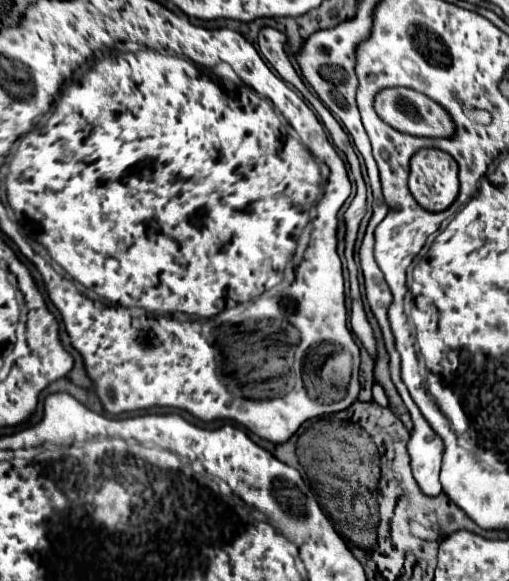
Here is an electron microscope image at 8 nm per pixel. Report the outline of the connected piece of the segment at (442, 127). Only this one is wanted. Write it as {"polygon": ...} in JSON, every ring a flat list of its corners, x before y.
{"polygon":[[402,87,382,89,374,99,374,111,384,123,388,123,400,133,408,133,416,137,450,137,454,133,454,123,450,115,438,103,412,89,402,89]]}

